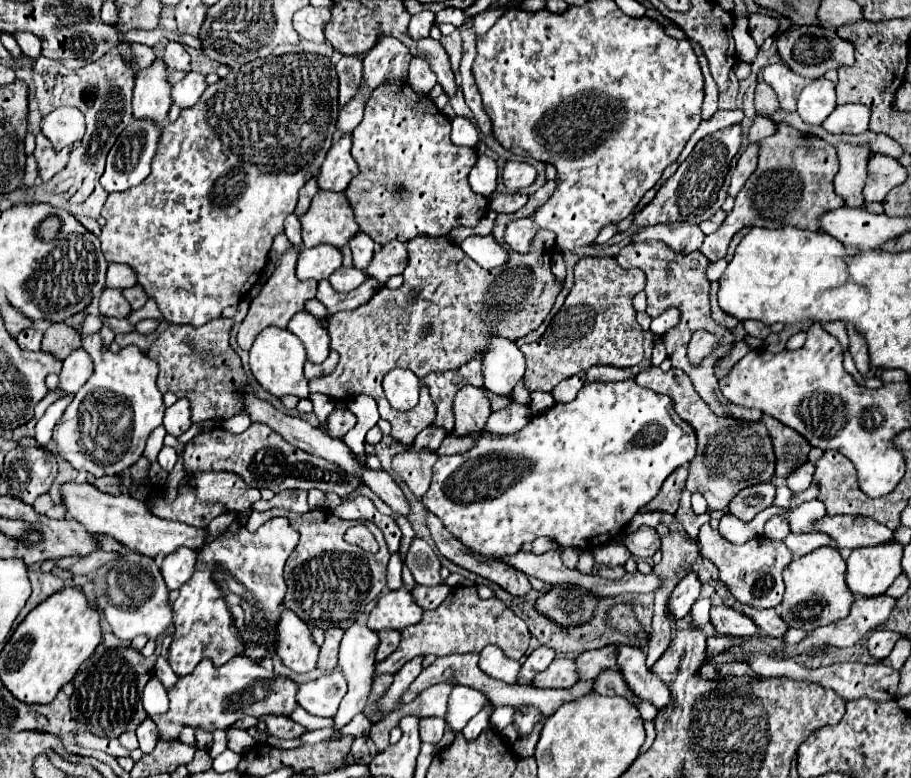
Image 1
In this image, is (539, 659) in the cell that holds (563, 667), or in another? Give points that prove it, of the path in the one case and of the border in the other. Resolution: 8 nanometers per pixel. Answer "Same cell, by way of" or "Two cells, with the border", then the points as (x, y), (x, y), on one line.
Two cells, with the border (533, 685), (534, 680), (542, 672), (547, 671), (548, 666), (558, 656)

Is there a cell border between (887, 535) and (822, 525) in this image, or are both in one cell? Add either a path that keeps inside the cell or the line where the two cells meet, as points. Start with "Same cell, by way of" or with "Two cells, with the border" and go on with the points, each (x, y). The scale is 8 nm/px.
Same cell, by way of (878, 538)

